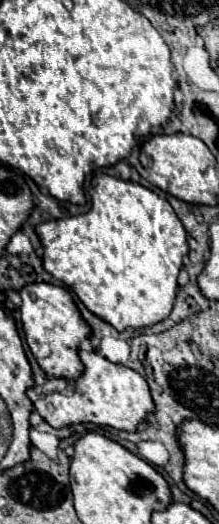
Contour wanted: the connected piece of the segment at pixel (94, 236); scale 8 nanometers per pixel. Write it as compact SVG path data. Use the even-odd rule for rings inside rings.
M94 175L88 193L92 203L88 213L36 225L36 235L44 247L44 269L58 281L66 283L88 311L110 323L116 331L124 331L128 327L150 327L166 319L174 307L178 289L176 279L182 259L188 255L186 231L172 205L154 191L112 175Z

